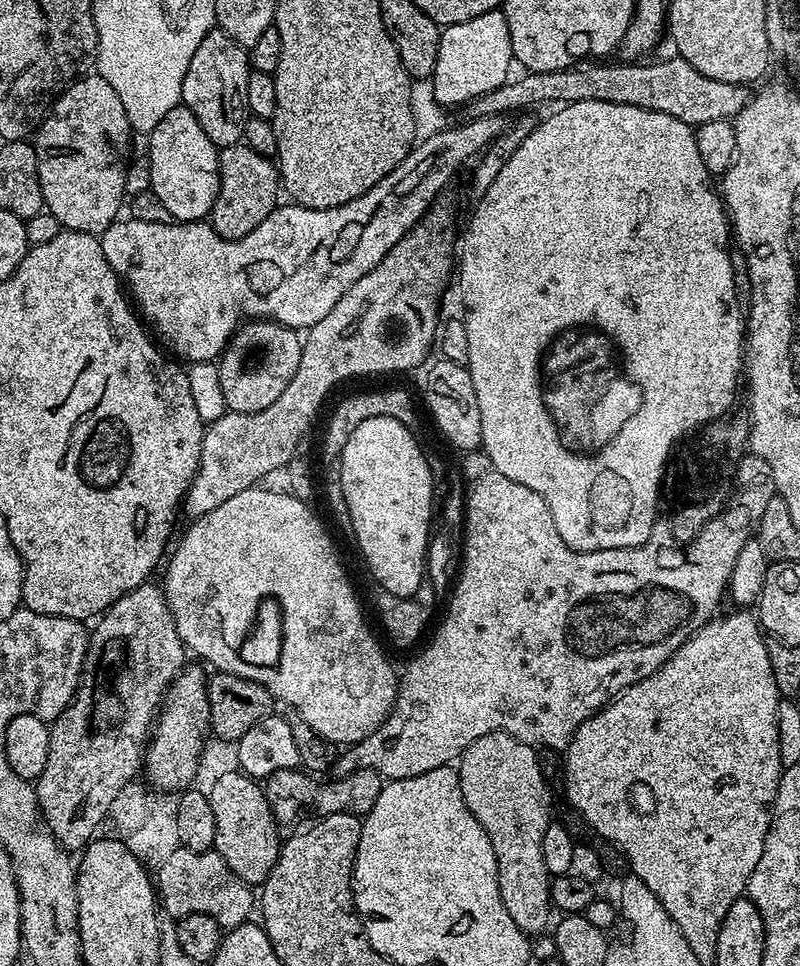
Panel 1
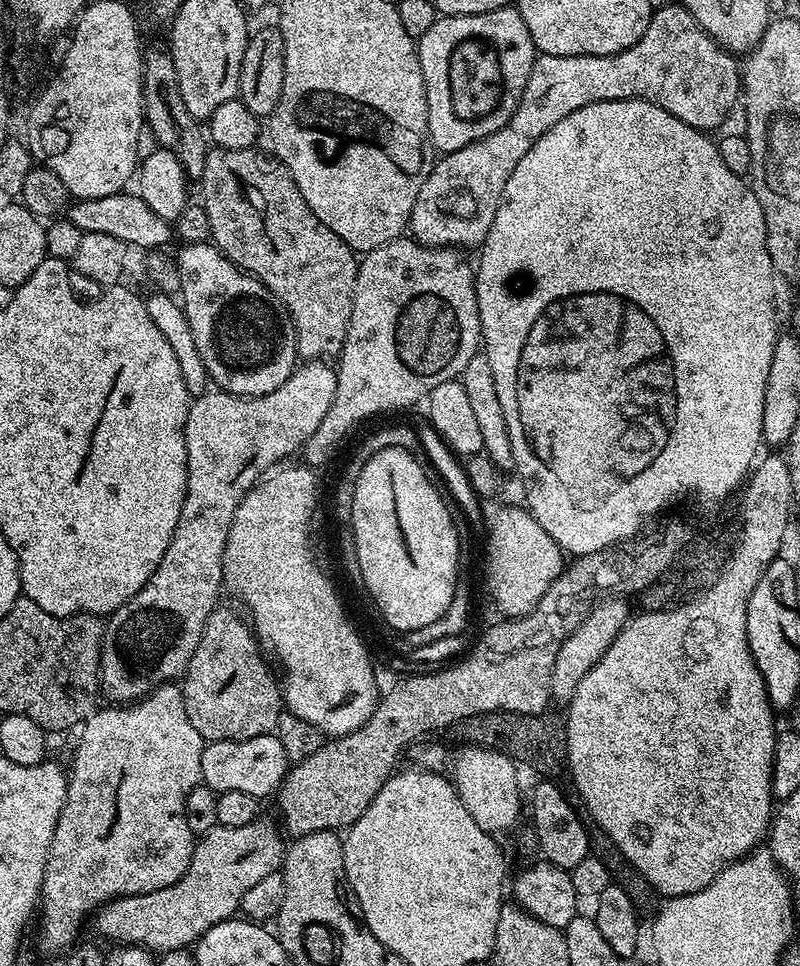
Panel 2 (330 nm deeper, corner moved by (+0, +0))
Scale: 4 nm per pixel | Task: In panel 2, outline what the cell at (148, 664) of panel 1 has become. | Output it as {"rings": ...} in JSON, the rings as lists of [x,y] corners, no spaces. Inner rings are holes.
{"rings":[[[323,359],[301,363],[292,376],[286,378],[286,382],[282,382],[282,386],[278,386],[278,390],[270,390],[270,394],[235,396],[223,390],[209,390],[204,395],[195,397],[189,403],[188,421],[184,427],[184,441],[186,442],[186,454],[188,455],[188,489],[186,490],[180,521],[174,530],[174,538],[170,542],[166,554],[162,554],[162,562],[154,570],[154,574],[146,582],[146,586],[142,586],[142,590],[138,590],[138,594],[134,594],[134,598],[130,598],[130,602],[126,602],[117,612],[113,612],[111,616],[107,617],[104,626],[104,641],[100,651],[100,692],[112,699],[109,701],[115,702],[120,706],[131,704],[142,699],[142,697],[148,695],[160,685],[179,681],[183,677],[194,650],[198,650],[198,638],[202,638],[202,630],[206,626],[210,614],[218,607],[219,600],[216,599],[219,598],[220,592],[222,593],[224,582],[226,538],[230,534],[230,526],[232,525],[234,514],[238,510],[244,495],[258,483],[261,477],[269,470],[275,469],[281,462],[284,462],[279,462],[279,460],[284,460],[287,456],[294,455],[295,452],[297,455],[303,449],[304,443],[310,438],[310,434],[314,434],[314,430],[318,430],[318,426],[322,426],[322,418],[326,418],[326,410],[330,410],[330,402],[334,402],[334,394],[336,393],[336,368],[328,364],[331,363],[325,362]]]}

